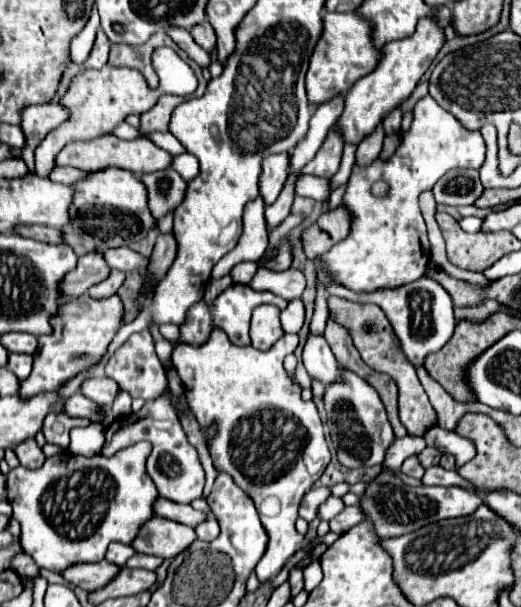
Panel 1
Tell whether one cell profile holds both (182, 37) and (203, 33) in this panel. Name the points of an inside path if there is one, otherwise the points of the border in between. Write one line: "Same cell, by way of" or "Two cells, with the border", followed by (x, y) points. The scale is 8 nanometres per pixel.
Two cells, with the border (189, 29), (190, 34), (194, 39), (194, 42), (196, 42), (196, 44), (199, 44), (201, 47), (203, 47), (204, 50), (207, 50), (209, 53)

